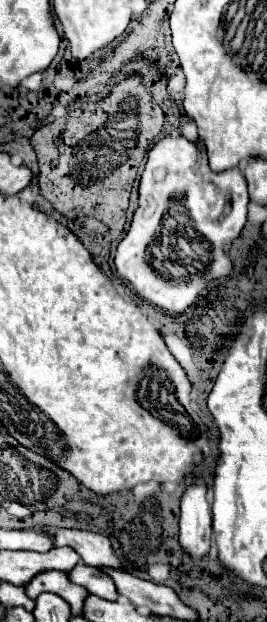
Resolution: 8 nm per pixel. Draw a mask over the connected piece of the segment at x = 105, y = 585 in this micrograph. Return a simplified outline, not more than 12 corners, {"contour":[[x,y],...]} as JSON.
{"contour":[[76,564],[68,578],[104,600],[118,598],[114,582],[98,568]]}

